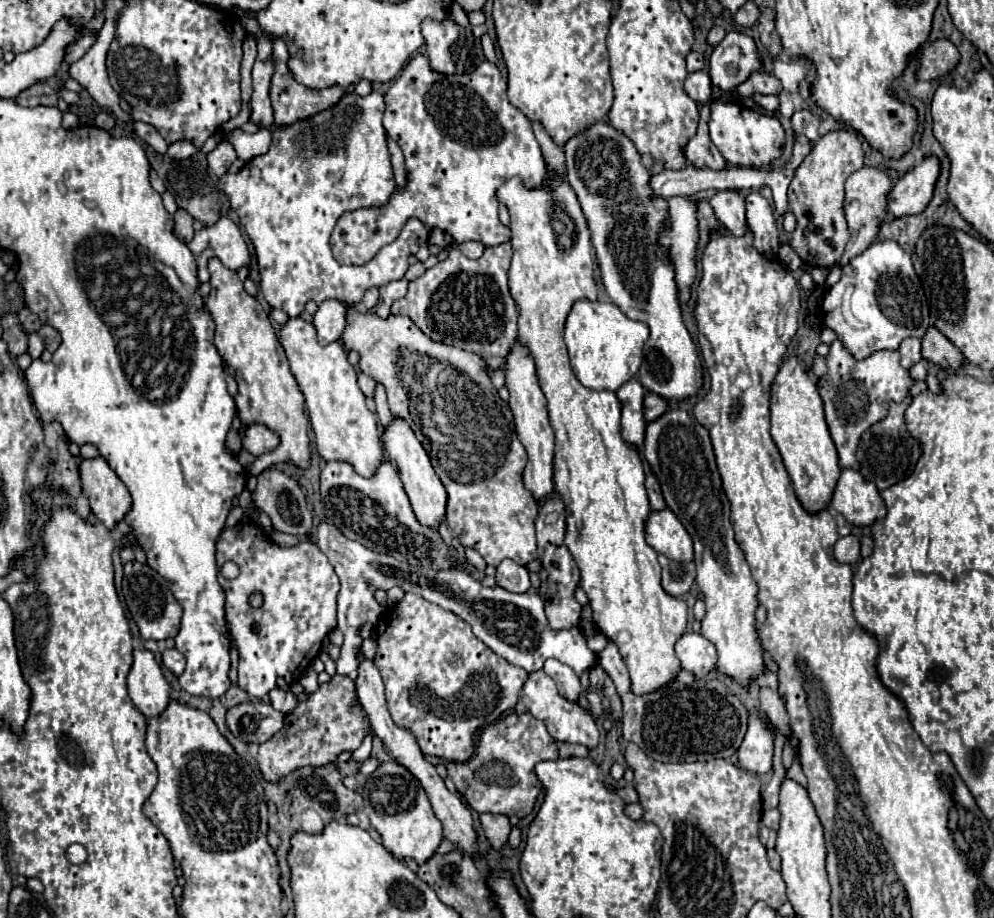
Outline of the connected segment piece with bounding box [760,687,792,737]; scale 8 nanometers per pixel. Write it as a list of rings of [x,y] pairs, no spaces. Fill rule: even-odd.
[[[768,687],[760,689],[760,711],[766,713],[766,717],[774,725],[776,733],[784,733],[786,737],[792,735],[790,725],[788,725],[788,711],[786,711],[786,707],[780,701],[780,697],[778,697],[776,691],[772,691]]]

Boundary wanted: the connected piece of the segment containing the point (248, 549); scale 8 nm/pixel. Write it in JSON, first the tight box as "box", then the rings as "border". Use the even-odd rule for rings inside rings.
{"box":[216,523,340,703],"border":[[[238,523],[236,527],[224,527],[216,541],[216,563],[218,569],[226,561],[234,561],[240,567],[236,579],[224,579],[218,575],[220,585],[226,591],[226,621],[228,629],[238,647],[238,685],[246,693],[270,703],[268,693],[276,687],[286,687],[302,677],[314,657],[318,657],[322,649],[322,639],[336,629],[336,593],[340,591],[340,583],[336,581],[336,573],[332,573],[332,565],[328,565],[328,557],[320,553],[320,549],[312,541],[300,541],[294,547],[280,547],[272,539],[264,537],[266,533],[258,523]],[[262,593],[264,603],[254,609],[250,605],[250,595]],[[258,625],[254,633],[252,627]]]}

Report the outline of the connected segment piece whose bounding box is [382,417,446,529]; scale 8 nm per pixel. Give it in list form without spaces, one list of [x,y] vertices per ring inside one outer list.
[[[394,417],[388,427],[384,427],[384,449],[386,449],[386,457],[390,461],[396,463],[398,467],[398,473],[400,473],[400,479],[404,483],[404,489],[410,497],[410,503],[412,503],[412,509],[416,513],[416,519],[422,523],[422,525],[428,525],[428,527],[434,527],[438,529],[438,523],[444,521],[444,513],[446,513],[446,489],[442,485],[442,481],[436,477],[434,469],[432,469],[432,463],[428,459],[428,453],[424,451],[422,443],[416,439],[414,431],[410,429],[410,425],[400,419],[400,417]]]

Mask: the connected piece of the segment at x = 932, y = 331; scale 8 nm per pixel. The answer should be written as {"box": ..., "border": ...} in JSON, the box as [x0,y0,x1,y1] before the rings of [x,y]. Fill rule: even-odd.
{"box":[922,327,964,369],"border":[[[930,327],[922,339],[922,355],[940,369],[964,367],[964,355],[936,327]]]}

